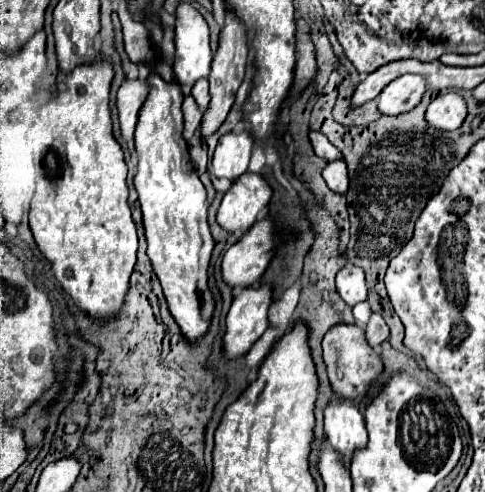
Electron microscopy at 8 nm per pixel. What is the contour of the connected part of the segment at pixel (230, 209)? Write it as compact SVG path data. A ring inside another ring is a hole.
M255 173L241 175L241 179L237 179L225 193L217 209L217 223L233 235L245 233L265 211L271 193L265 177Z

